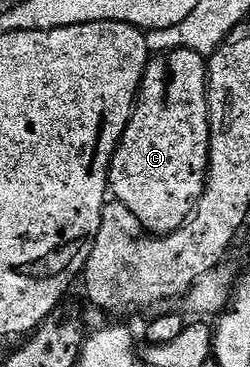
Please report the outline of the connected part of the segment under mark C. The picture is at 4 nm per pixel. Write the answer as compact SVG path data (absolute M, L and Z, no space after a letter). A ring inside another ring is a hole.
M167 50L164 54L151 57L142 77L142 88L138 92L134 114L130 118L130 123L126 125L126 131L123 132L122 139L118 141L118 147L114 150L114 155L110 161L108 190L113 201L128 208L128 212L132 212L132 216L136 216L136 220L140 220L140 224L148 234L161 236L179 230L185 222L190 221L190 215L198 209L200 196L206 190L206 170L210 166L210 113L206 99L206 64L207 59L203 55L191 50Z

